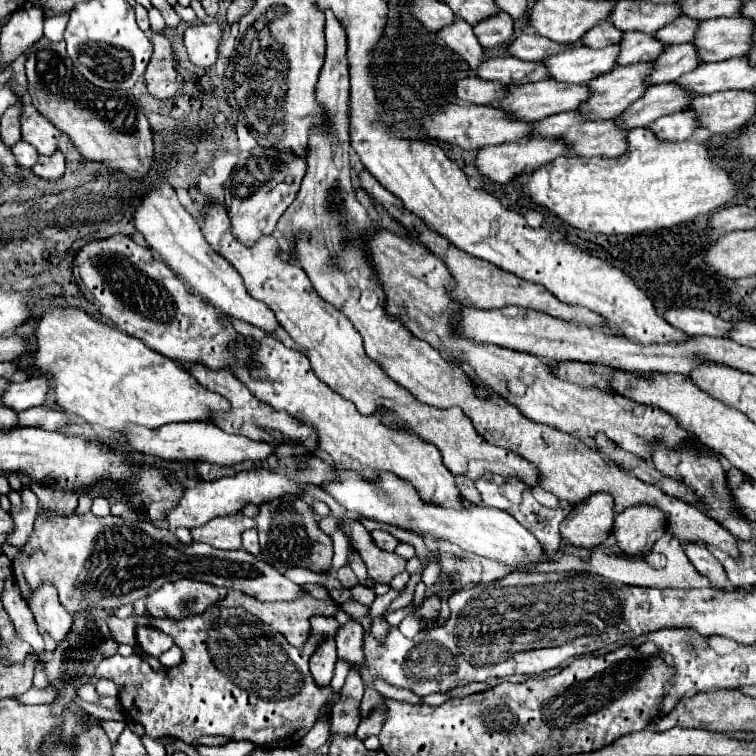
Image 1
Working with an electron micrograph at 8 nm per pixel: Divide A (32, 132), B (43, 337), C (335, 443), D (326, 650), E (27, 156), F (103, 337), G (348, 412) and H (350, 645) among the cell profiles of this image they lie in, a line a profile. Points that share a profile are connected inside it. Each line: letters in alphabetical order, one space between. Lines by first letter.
A
B F
C G
D
E
H

